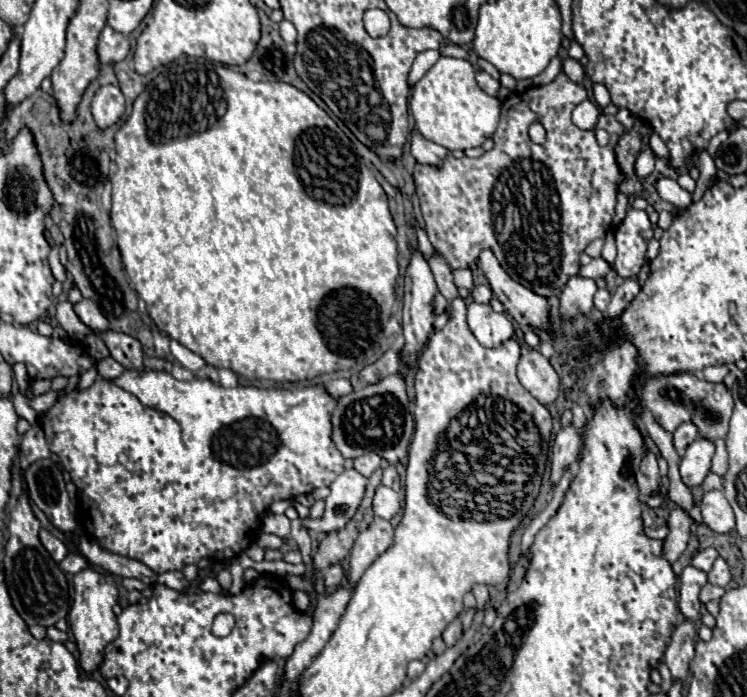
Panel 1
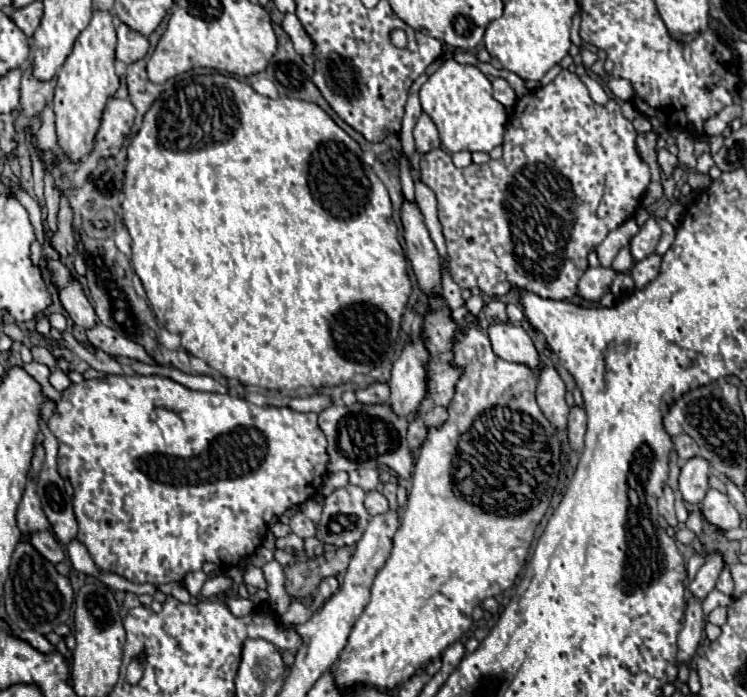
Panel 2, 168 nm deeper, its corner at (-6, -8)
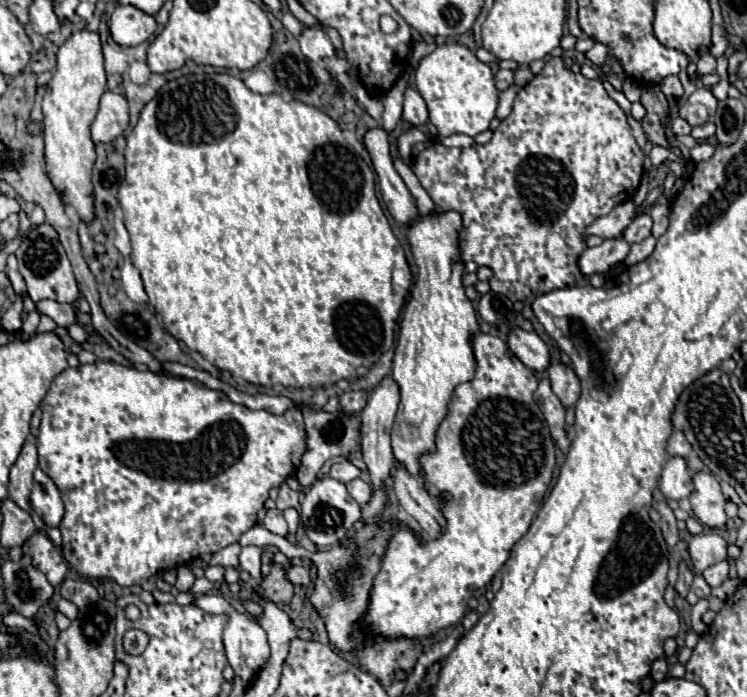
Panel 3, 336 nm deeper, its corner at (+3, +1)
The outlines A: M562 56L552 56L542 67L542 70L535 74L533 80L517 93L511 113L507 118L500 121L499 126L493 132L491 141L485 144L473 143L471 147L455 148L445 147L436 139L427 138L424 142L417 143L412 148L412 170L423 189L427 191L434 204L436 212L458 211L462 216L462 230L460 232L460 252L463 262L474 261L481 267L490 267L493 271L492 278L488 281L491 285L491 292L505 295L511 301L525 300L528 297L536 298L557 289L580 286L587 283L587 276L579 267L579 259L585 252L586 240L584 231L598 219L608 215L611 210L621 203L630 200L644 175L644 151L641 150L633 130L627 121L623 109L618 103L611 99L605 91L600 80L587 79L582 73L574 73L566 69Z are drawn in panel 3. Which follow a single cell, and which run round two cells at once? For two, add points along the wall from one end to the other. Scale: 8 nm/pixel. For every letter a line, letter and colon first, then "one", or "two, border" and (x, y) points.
A: one

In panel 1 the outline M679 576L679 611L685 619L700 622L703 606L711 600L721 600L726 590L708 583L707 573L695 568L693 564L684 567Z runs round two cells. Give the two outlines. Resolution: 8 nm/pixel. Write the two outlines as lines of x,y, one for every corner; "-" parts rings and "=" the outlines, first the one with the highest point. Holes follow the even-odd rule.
689,564
684,567
679,576
679,599
677,599
679,611
685,619
700,622
703,606
699,600
699,594
702,587
708,583
707,573
=
707,583
702,587
702,591
700,591
699,600
702,606
705,606
705,604
707,604
707,602
711,602
711,600
721,600
725,591
725,588
722,588
721,586
715,586
714,584

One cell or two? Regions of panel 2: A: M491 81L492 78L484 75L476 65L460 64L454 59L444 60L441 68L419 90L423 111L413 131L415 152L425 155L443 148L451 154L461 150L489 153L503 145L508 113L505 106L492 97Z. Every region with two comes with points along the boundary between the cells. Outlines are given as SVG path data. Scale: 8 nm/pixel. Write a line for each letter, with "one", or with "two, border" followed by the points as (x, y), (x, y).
A: two, border (423, 110), (437, 130), (442, 147)

